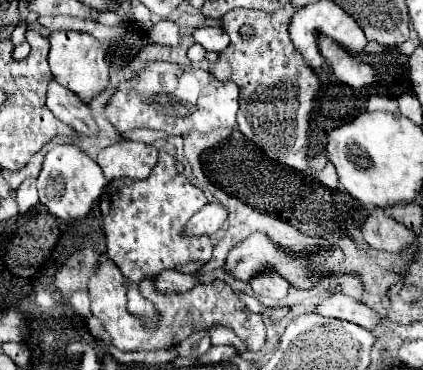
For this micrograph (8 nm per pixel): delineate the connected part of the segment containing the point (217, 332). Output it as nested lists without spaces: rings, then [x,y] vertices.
[[[216,325],[216,327],[210,329],[210,337],[212,337],[212,346],[234,345],[236,349],[239,349],[239,352],[245,352],[247,350],[246,345],[244,345],[239,337],[234,335],[230,329],[224,329],[220,325]]]

